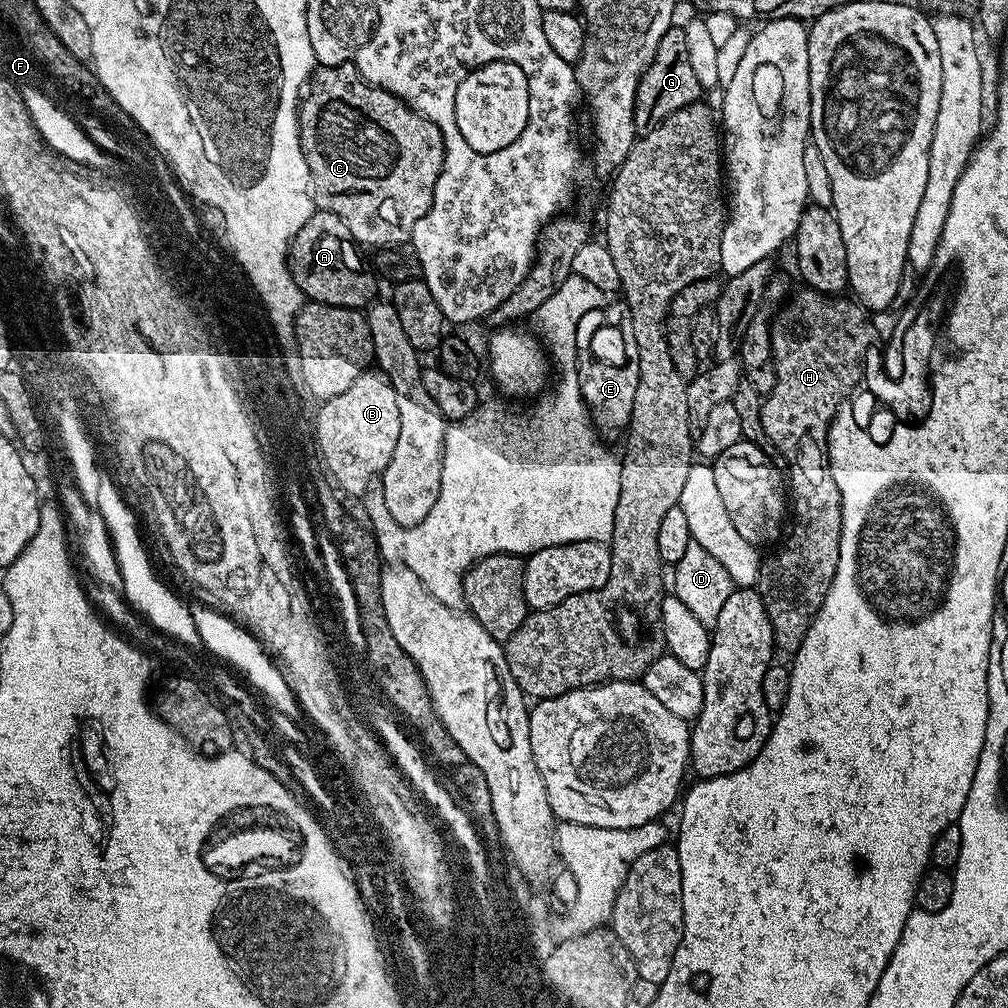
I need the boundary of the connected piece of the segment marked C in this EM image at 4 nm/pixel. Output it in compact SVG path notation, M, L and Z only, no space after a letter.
M350 63L317 67L299 110L300 145L312 175L313 205L319 211L338 214L353 241L365 249L407 245L418 218L425 216L432 205L434 186L444 165L442 130L385 88L369 84Z

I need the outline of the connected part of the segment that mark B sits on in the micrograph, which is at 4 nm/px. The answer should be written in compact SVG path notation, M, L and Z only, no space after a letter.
M366 370L358 378L354 378L354 383L347 390L342 390L342 394L334 394L334 398L323 401L319 407L320 413L316 418L314 416L315 444L319 449L323 467L334 481L335 487L345 497L360 496L383 476L394 454L394 446L398 446L398 430L400 429L398 394L394 394L394 386L383 372Z

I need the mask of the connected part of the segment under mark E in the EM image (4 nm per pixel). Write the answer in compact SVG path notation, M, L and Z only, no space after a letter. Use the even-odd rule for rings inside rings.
M617 302L612 309L610 308L594 310L586 314L582 322L578 322L574 376L582 390L584 405L588 408L592 423L597 429L604 431L605 428L608 432L623 433L632 417L634 390L638 390L638 345L634 343L632 317L626 314L625 305ZM603 328L616 328L616 336L620 339L621 346L624 347L620 352L621 358L624 359L621 364L607 364L602 357L592 353L592 348L588 343L595 338L596 332L602 331Z

